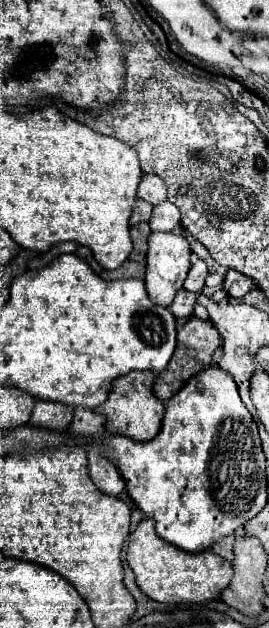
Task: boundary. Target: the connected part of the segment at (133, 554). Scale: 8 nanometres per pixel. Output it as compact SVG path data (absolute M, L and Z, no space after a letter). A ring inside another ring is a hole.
M144 518L140 526L128 538L128 564L136 574L136 584L140 590L156 600L166 604L206 604L220 596L232 580L232 564L212 550L200 554L188 554L168 542L164 542L156 530L154 522Z

